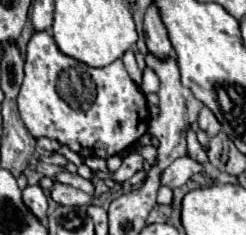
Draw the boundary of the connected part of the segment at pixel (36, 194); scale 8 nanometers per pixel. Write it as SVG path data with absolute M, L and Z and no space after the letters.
M28 185L24 191L22 191L22 199L24 203L32 209L32 213L42 219L46 215L46 209L48 209L48 199L46 199L46 193L42 191L40 185Z

